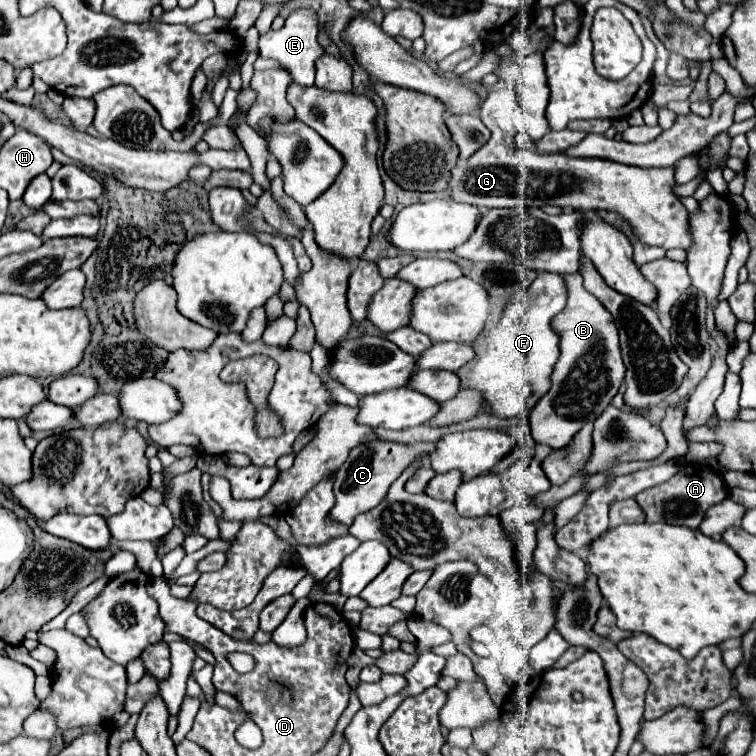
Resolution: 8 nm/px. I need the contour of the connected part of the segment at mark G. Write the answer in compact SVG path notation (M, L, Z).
M500 86L494 88L482 108L480 108L480 118L482 122L492 130L490 140L478 148L468 160L458 162L452 172L450 172L450 196L456 202L468 202L478 208L490 210L490 208L514 208L514 206L534 206L542 208L546 204L560 206L560 208L574 208L574 210L614 210L622 214L632 228L636 230L636 236L650 246L662 246L662 248L682 248L688 250L692 246L692 236L690 236L690 226L688 226L688 210L676 200L672 194L674 188L674 168L634 168L610 160L600 160L600 158L574 158L566 154L540 154L540 152L530 152L530 150L520 150L514 144L514 134L516 128L512 124L512 112L508 106L512 106L514 98L514 86Z

